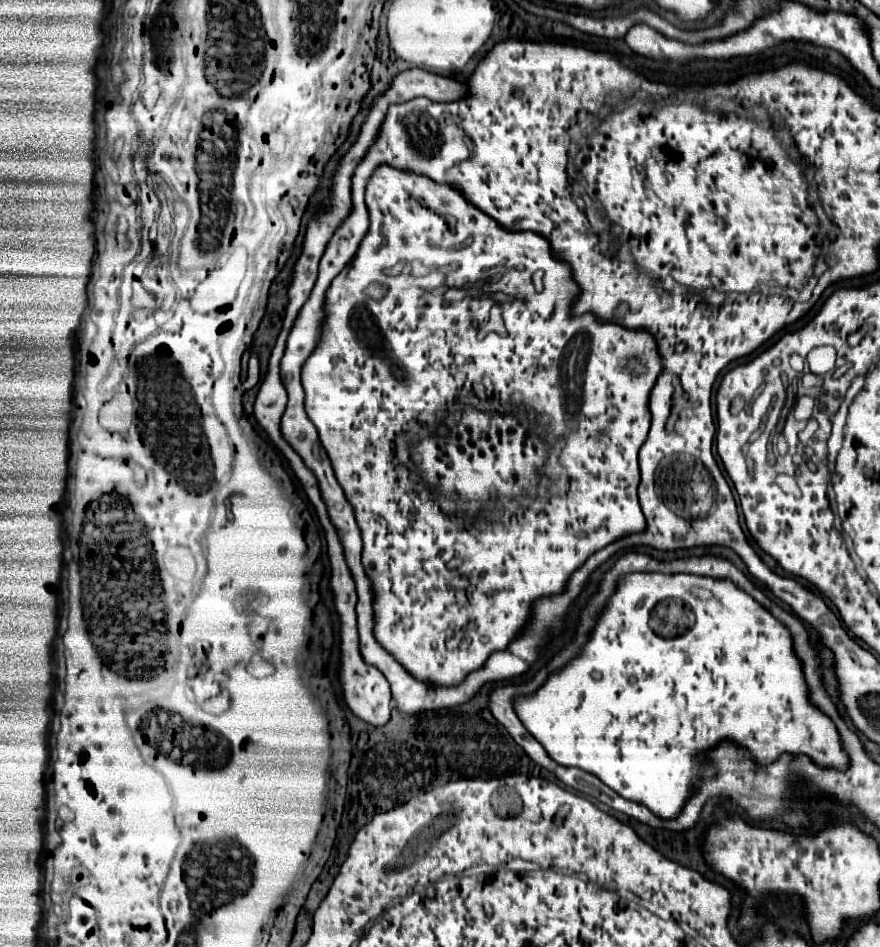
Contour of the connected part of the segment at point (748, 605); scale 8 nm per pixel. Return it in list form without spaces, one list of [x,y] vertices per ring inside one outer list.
[[[648,572],[628,574],[626,578],[620,580],[616,594],[610,598],[582,654],[560,672],[554,672],[546,680],[546,684],[538,688],[532,696],[522,696],[520,700],[516,700],[516,714],[526,724],[528,732],[548,750],[552,760],[556,760],[562,766],[576,766],[580,770],[598,776],[606,786],[614,788],[620,796],[634,802],[642,802],[660,818],[678,816],[684,800],[690,796],[690,788],[698,782],[698,778],[702,776],[706,778],[714,774],[714,768],[700,764],[696,754],[716,746],[724,738],[730,738],[740,746],[746,746],[756,756],[756,760],[764,764],[776,760],[780,752],[804,752],[820,766],[834,766],[838,770],[848,768],[848,758],[842,750],[842,742],[836,732],[836,726],[830,722],[826,714],[822,714],[806,698],[806,682],[802,676],[802,666],[792,652],[790,632],[770,612],[760,608],[756,600],[752,600],[746,592],[742,592],[728,580],[714,580],[714,578],[688,576],[688,574],[676,574],[676,576],[648,574]]]

